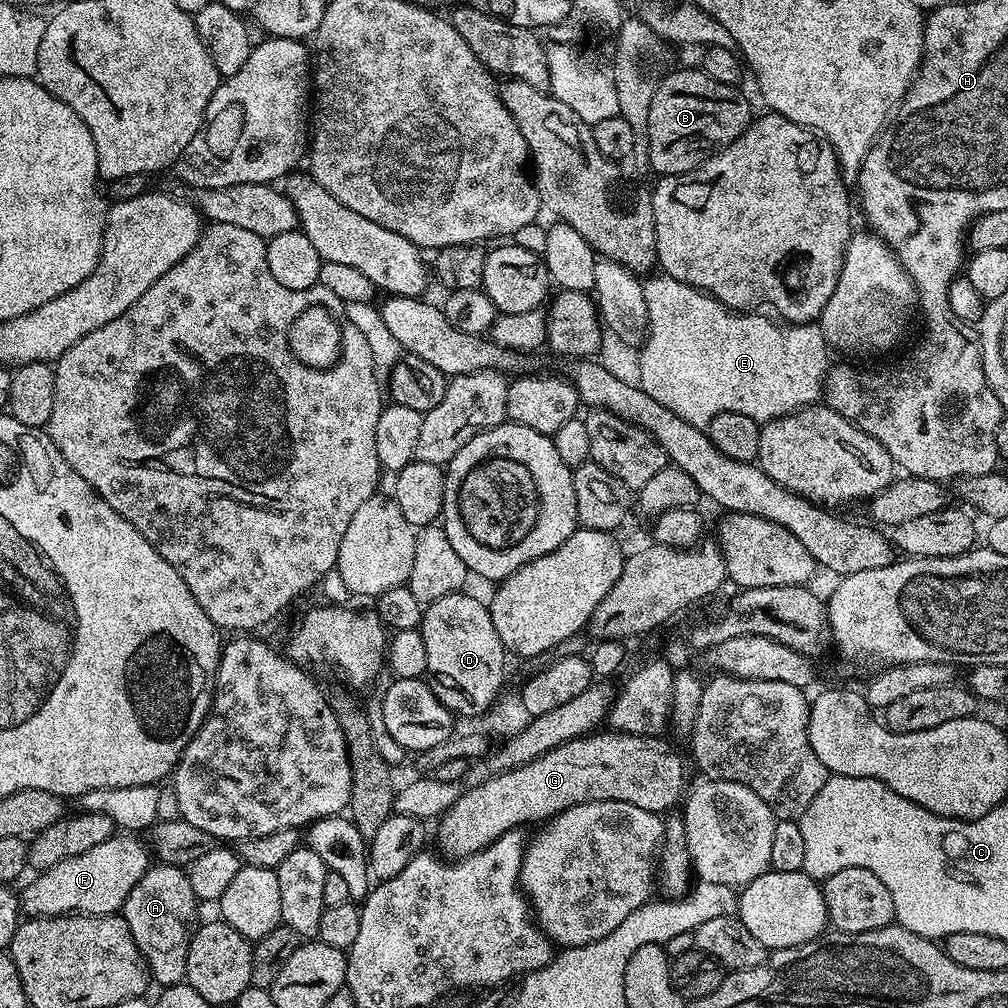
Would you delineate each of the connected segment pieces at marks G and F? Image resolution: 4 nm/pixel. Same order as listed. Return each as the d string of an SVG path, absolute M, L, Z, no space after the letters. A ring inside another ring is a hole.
M600 730L595 734L567 741L557 748L550 749L541 757L526 762L525 765L491 777L480 786L465 787L448 811L439 817L436 824L440 824L436 828L436 840L450 855L447 857L469 856L494 843L502 834L519 829L522 826L520 824L526 820L546 822L570 806L603 800L630 802L634 806L642 806L642 810L664 814L672 810L667 808L674 807L676 803L677 807L685 799L686 789L689 787L687 767L689 768L689 765L686 763L685 753L683 756L674 745L667 744L660 736L639 736L629 732Z
M114 834L106 842L94 846L94 850L86 850L86 854L78 854L74 858L66 858L66 862L58 862L58 866L50 866L39 873L21 891L18 904L25 917L33 916L70 916L87 914L90 916L111 916L123 909L126 898L130 898L130 890L138 886L142 874L150 867L149 849L132 834Z

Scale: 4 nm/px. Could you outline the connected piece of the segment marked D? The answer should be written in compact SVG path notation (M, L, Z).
M461 590L454 594L446 594L446 598L438 598L433 604L424 608L424 617L420 620L422 642L426 642L426 676L432 685L432 693L457 717L480 716L490 708L505 687L504 682L504 643L498 638L498 630L494 630L494 618L490 618L488 604L476 596L467 596Z

